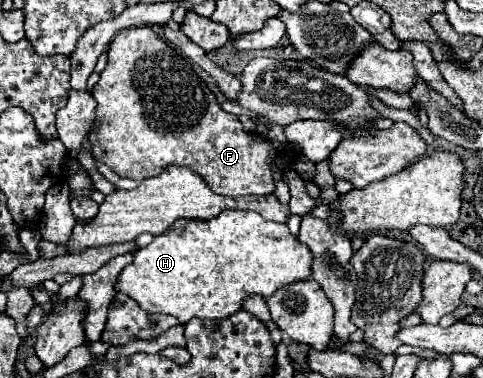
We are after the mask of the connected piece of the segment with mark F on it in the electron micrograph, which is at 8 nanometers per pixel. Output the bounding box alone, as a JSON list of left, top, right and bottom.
[89,26,297,196]

